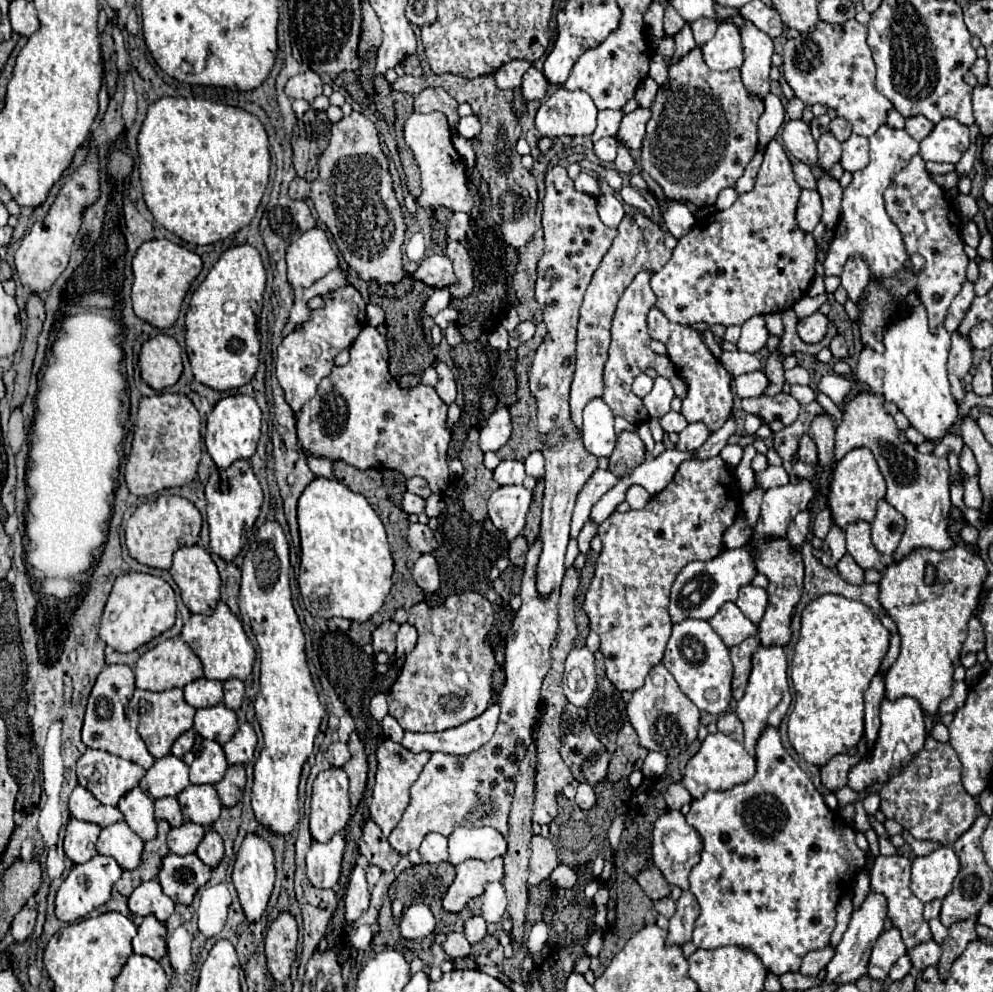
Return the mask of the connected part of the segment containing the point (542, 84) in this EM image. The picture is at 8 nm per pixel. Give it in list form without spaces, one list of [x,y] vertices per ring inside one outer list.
[[[531,66],[527,72],[525,72],[525,78],[523,78],[523,84],[521,84],[521,92],[523,92],[523,98],[525,100],[541,100],[547,92],[547,80],[543,76],[543,72],[539,72],[535,66]]]

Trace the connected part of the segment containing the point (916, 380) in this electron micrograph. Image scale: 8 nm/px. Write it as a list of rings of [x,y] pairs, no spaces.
[[[915,292],[897,302],[897,312],[883,330],[883,354],[877,354],[871,346],[865,346],[857,376],[869,386],[871,392],[883,394],[885,400],[899,406],[899,410],[909,418],[927,440],[941,440],[957,418],[957,402],[951,396],[947,382],[947,354],[951,336],[945,326],[937,326],[937,332],[929,330],[925,308],[921,306]]]

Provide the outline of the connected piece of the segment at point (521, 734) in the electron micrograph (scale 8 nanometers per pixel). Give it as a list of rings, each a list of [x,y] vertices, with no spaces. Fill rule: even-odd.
[[[537,538],[527,552],[523,568],[525,574],[519,592],[523,604],[515,614],[511,630],[507,634],[507,650],[503,664],[507,680],[499,696],[501,706],[499,726],[489,744],[467,756],[449,756],[441,752],[431,754],[429,762],[425,764],[419,778],[411,786],[411,802],[401,822],[387,838],[389,844],[399,854],[409,854],[411,850],[417,850],[429,832],[449,836],[457,826],[465,828],[491,826],[499,830],[503,836],[507,836],[507,816],[513,800],[517,766],[521,758],[525,758],[525,752],[533,742],[531,726],[539,712],[541,682],[549,672],[549,648],[557,632],[559,588],[551,590],[551,594],[547,596],[541,596],[537,592],[539,556],[541,556],[541,538]]]

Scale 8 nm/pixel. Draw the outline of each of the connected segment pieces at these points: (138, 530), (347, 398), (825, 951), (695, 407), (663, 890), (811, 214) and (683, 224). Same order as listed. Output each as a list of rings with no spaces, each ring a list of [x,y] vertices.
[[[161,494],[155,500],[143,502],[129,518],[127,530],[125,530],[125,542],[131,558],[135,558],[141,564],[153,566],[153,568],[171,568],[171,556],[181,546],[193,546],[199,540],[201,532],[201,514],[199,510],[181,496],[175,494]]]
[[[365,326],[351,346],[351,358],[345,366],[333,366],[331,374],[319,382],[315,396],[295,414],[297,440],[303,452],[331,462],[343,460],[359,470],[397,470],[405,478],[421,476],[429,482],[431,492],[441,494],[449,482],[447,470],[447,446],[451,440],[451,428],[447,426],[447,404],[437,396],[431,386],[415,386],[403,390],[387,370],[387,346],[385,338],[373,328]]]
[[[829,944],[821,950],[811,950],[805,958],[803,958],[803,964],[801,964],[801,974],[807,974],[807,976],[817,976],[821,968],[825,968],[831,958],[835,954],[835,948]]]
[[[653,308],[647,316],[647,324],[649,324],[649,334],[653,340],[659,340],[667,346],[667,356],[671,358],[671,362],[675,364],[677,372],[681,378],[685,378],[689,394],[683,400],[683,408],[681,414],[689,420],[689,422],[705,422],[709,426],[711,432],[719,430],[733,408],[733,390],[731,390],[731,374],[723,368],[723,364],[713,358],[713,354],[705,348],[701,334],[697,330],[691,330],[687,326],[679,326],[679,324],[671,324],[657,308]]]
[[[649,866],[649,868],[641,870],[637,876],[637,882],[653,902],[669,896],[669,884],[657,866]]]
[[[803,190],[797,204],[797,224],[805,232],[813,232],[813,228],[821,220],[821,196],[817,190]]]
[[[669,202],[667,206],[661,206],[661,214],[663,214],[663,224],[665,228],[679,240],[685,234],[689,234],[691,226],[695,224],[695,216],[691,220],[691,212],[687,210],[687,206],[679,204],[679,202]]]

